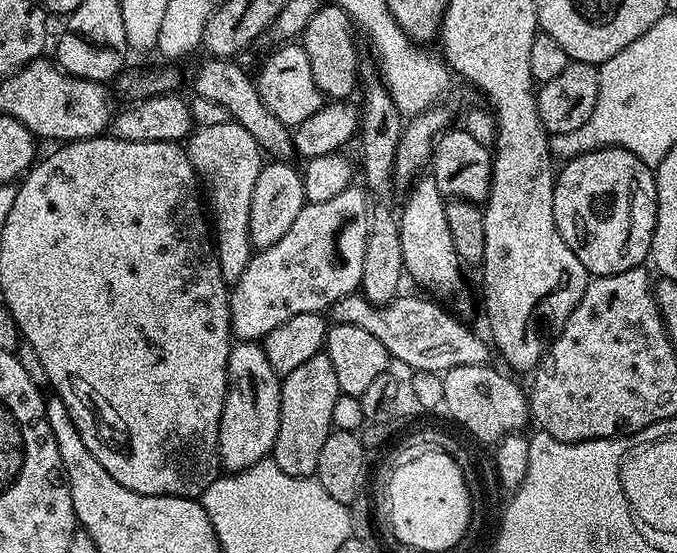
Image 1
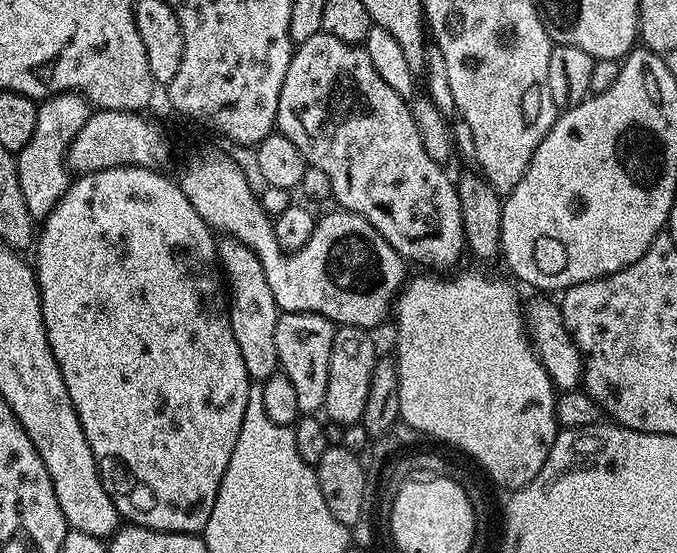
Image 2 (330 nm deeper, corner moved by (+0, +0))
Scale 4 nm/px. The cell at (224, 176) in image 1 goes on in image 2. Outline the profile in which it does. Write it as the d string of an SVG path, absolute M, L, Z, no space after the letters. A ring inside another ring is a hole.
M224 238L218 244L218 263L230 293L230 326L234 330L234 338L238 341L238 351L242 354L242 362L246 362L249 381L268 380L277 375L280 359L278 346L274 346L274 330L281 311L276 307L274 294L270 294L270 282L266 282L266 274L262 271L262 262L241 240Z

